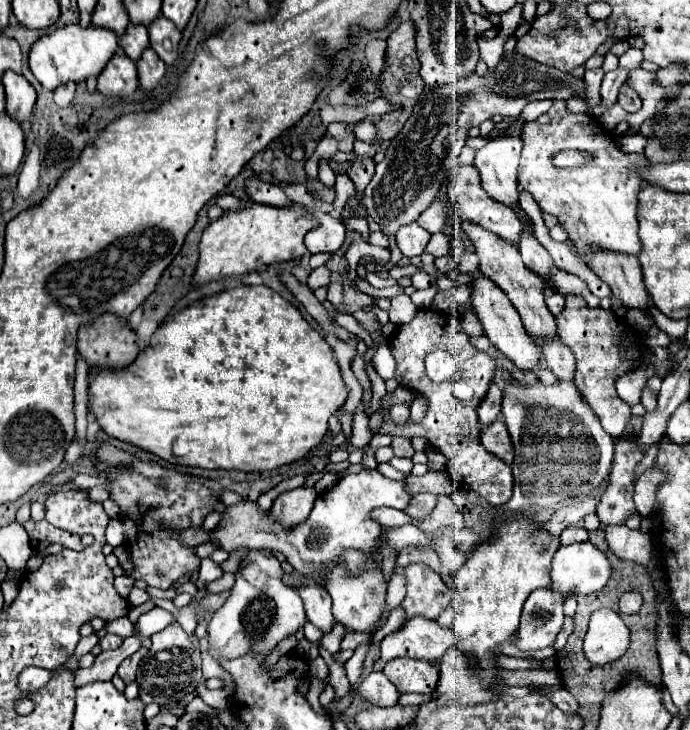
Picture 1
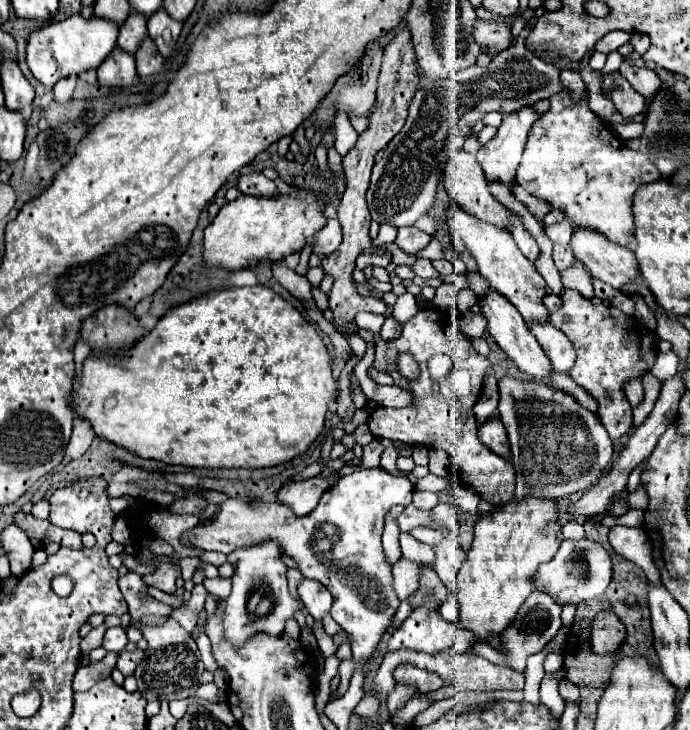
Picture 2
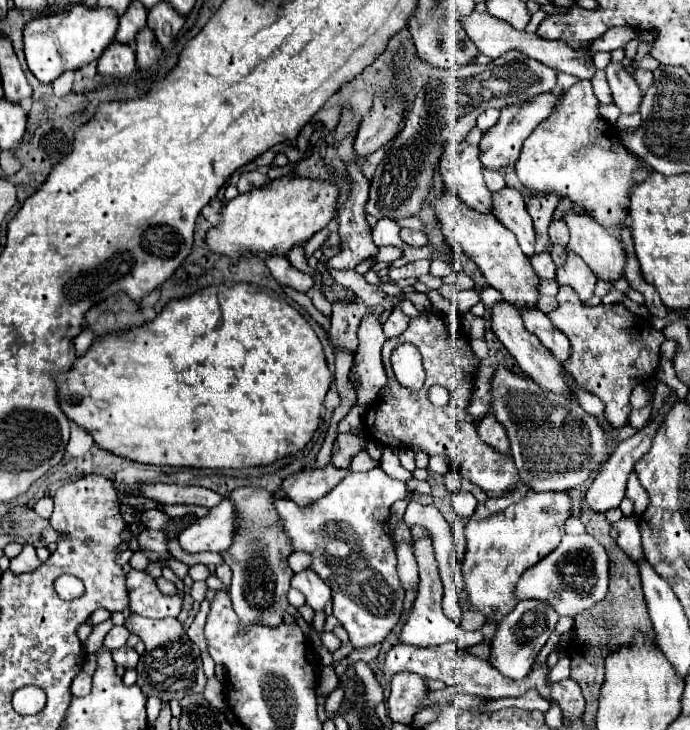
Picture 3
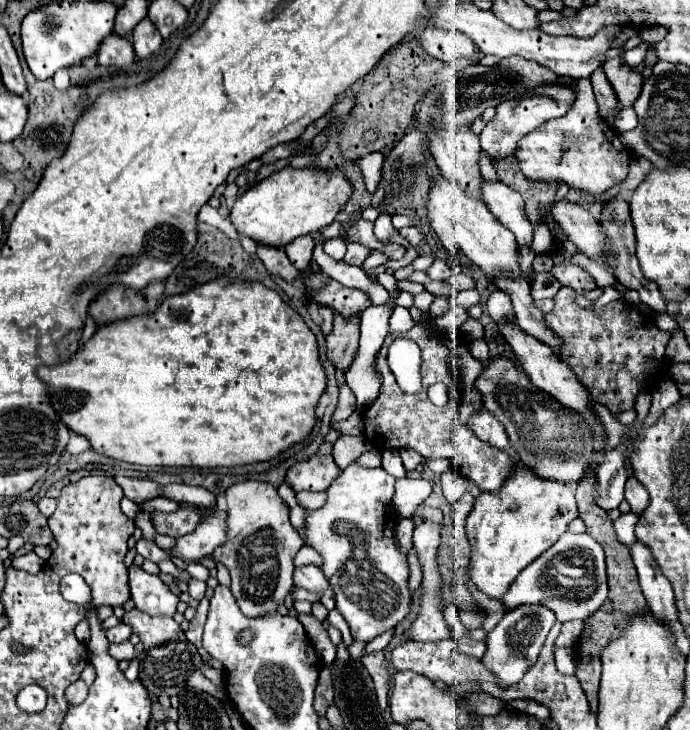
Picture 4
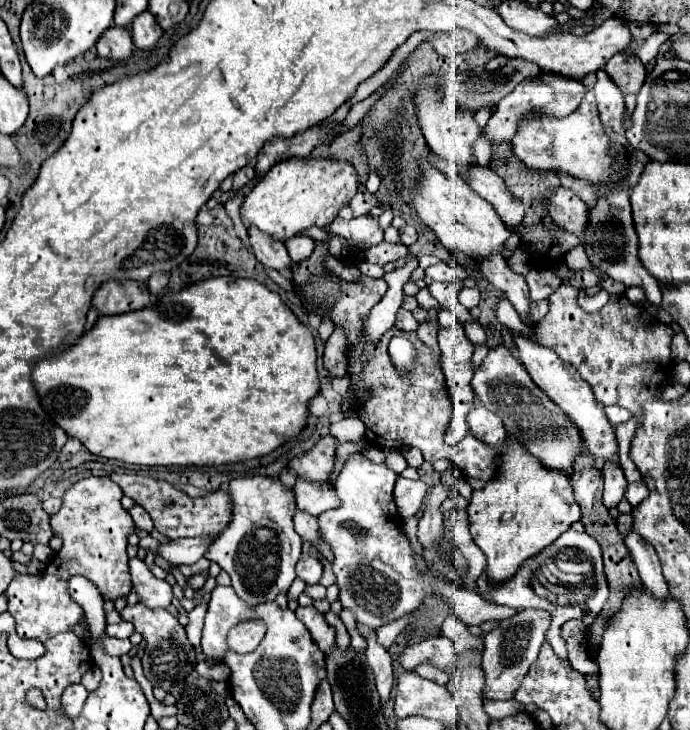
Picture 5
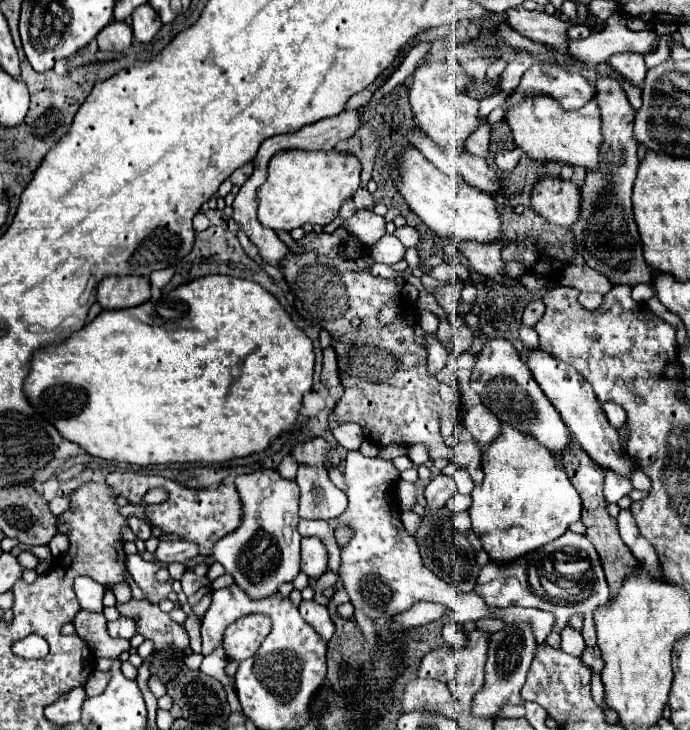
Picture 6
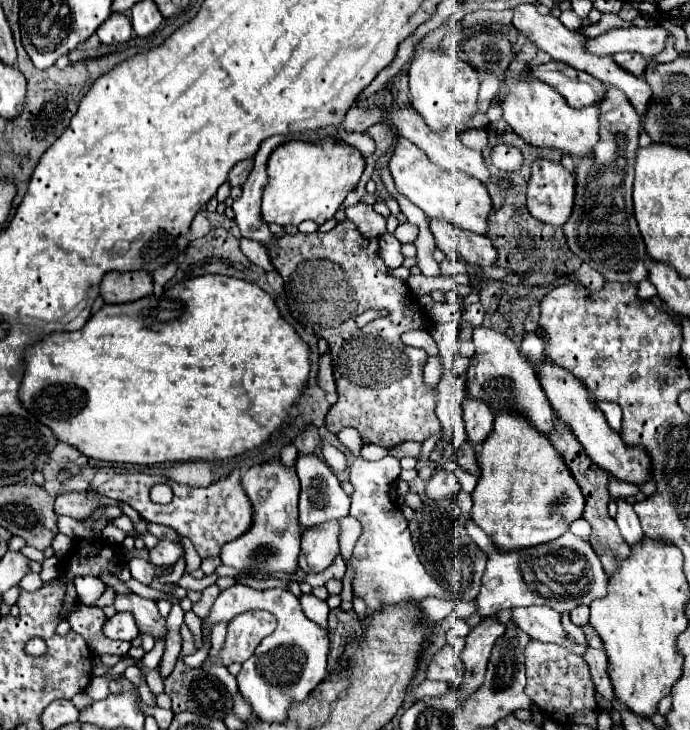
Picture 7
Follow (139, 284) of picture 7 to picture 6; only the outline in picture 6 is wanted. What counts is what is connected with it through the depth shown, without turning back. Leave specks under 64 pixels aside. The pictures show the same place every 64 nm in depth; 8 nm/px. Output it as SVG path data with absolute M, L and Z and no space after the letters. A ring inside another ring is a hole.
M108 276L100 282L96 300L104 310L134 308L150 300L150 284L142 276Z

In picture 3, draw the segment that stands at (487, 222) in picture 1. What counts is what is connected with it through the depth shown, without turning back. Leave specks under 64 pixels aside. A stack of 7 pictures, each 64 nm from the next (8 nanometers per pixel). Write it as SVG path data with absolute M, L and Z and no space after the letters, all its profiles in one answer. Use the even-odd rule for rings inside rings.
M460 142L444 150L444 156L440 160L444 187L455 193L474 212L494 214L494 200L486 188L482 172L484 168L478 160L478 148Z

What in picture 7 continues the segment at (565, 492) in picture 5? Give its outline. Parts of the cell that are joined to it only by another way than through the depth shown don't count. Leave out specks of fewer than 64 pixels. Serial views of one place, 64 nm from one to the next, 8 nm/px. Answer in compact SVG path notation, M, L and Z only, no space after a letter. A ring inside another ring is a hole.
M496 412L494 416L492 436L488 436L478 452L482 474L472 492L472 520L493 539L500 552L516 552L552 542L574 520L582 518L584 496L544 434L538 434L520 416L510 416L508 412ZM502 530L510 530L510 536L502 538Z

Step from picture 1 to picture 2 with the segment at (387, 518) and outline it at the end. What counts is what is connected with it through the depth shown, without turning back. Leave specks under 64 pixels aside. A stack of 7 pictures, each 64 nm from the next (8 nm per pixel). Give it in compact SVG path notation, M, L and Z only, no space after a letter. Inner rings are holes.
M414 506L405 508L400 516L396 516L396 524L398 528L404 532L404 530L412 530L416 526L424 526L426 522L430 520L430 512L424 512L424 510L418 510Z

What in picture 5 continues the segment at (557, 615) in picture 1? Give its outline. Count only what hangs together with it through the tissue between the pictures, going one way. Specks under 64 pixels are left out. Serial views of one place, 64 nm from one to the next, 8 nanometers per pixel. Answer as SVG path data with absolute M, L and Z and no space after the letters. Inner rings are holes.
M526 608L516 612L512 618L500 622L498 628L484 636L484 654L482 668L486 672L486 698L512 698L514 690L520 686L520 680L526 676L530 666L536 662L542 642L546 640L546 632L550 628L552 616L540 608Z

